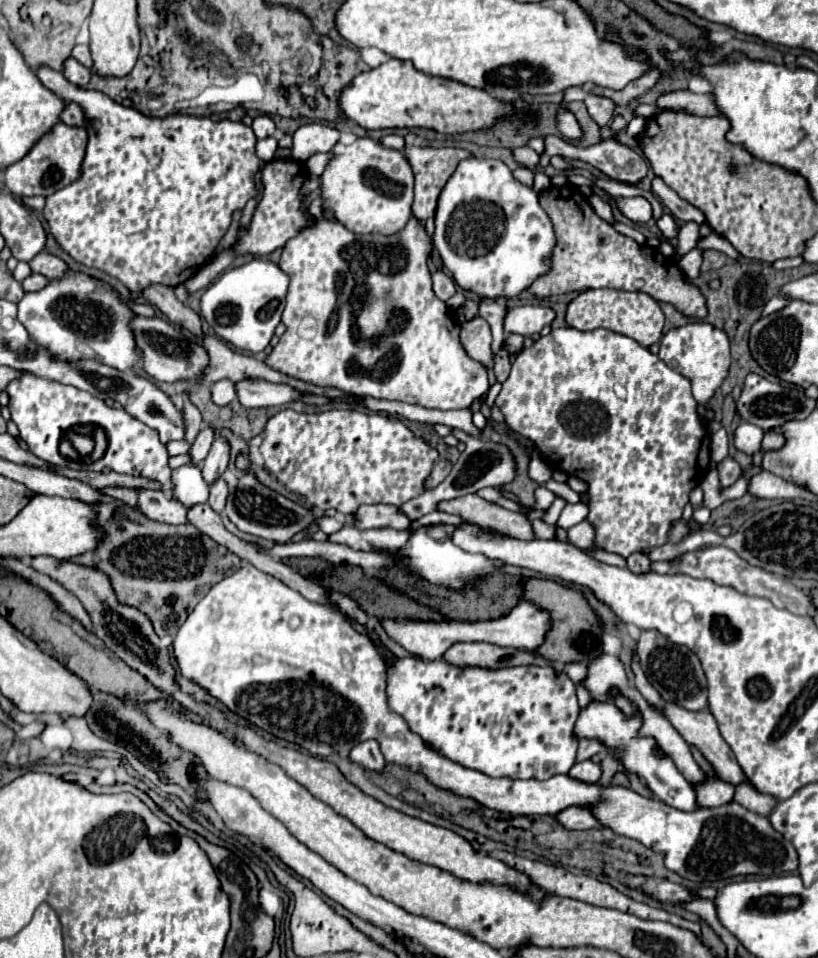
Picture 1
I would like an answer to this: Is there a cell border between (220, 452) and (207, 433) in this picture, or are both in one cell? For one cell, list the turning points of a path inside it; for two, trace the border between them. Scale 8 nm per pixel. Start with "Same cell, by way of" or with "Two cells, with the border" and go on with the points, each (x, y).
Two cells, with the border (200, 466), (202, 465), (202, 462), (206, 459), (206, 456), (208, 455), (210, 448), (212, 447), (212, 442), (214, 442), (215, 437), (217, 435)

